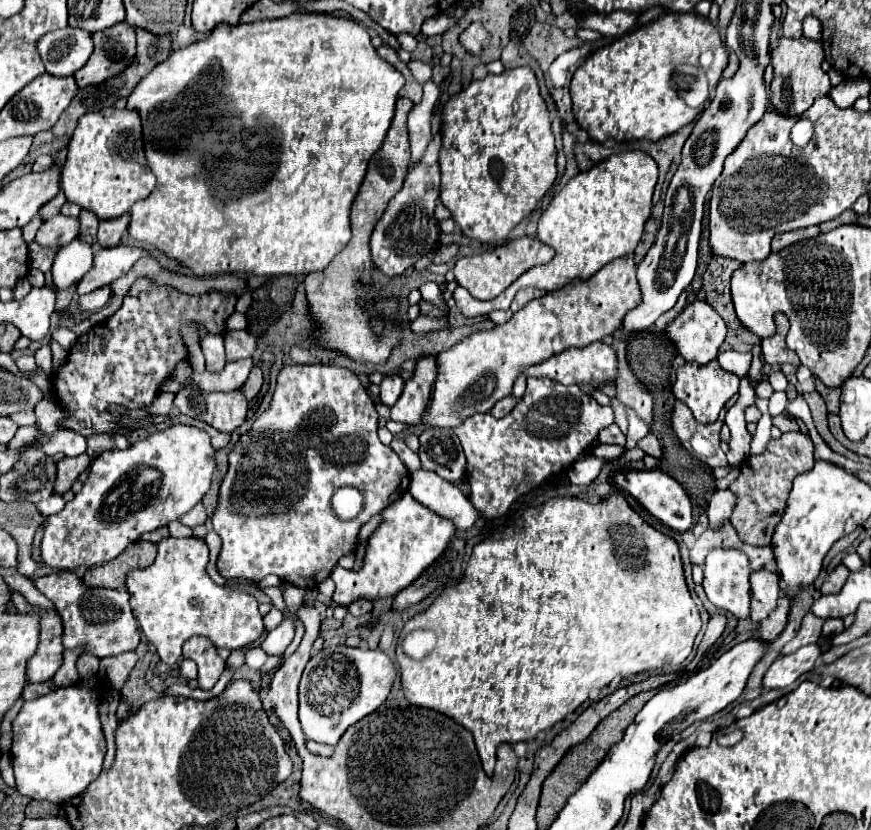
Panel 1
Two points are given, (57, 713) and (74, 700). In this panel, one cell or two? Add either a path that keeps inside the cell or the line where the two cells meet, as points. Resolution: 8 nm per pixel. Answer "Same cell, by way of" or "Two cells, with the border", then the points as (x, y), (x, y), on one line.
Same cell, by way of (64, 708)

